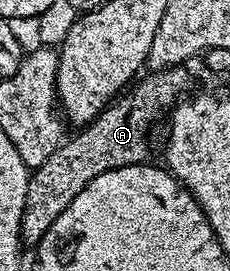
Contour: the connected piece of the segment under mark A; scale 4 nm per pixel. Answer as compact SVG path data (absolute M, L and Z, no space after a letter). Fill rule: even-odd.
M184 65L168 66L166 70L146 73L140 81L130 85L116 101L106 106L100 116L88 122L86 126L80 127L74 138L66 137L61 146L55 148L51 156L47 156L45 163L30 173L27 204L21 217L21 240L26 247L36 248L41 243L41 237L47 232L47 228L51 228L51 224L55 224L55 220L59 220L63 208L67 208L67 204L71 204L71 200L75 200L75 196L79 196L79 192L83 192L83 188L87 188L91 180L95 180L95 176L103 176L103 172L111 172L115 168L140 166L148 159L145 157L149 154L149 129L152 128L153 122L159 121L161 117L162 121L167 112L172 111L186 93L184 90L189 86L189 74L185 69Z

